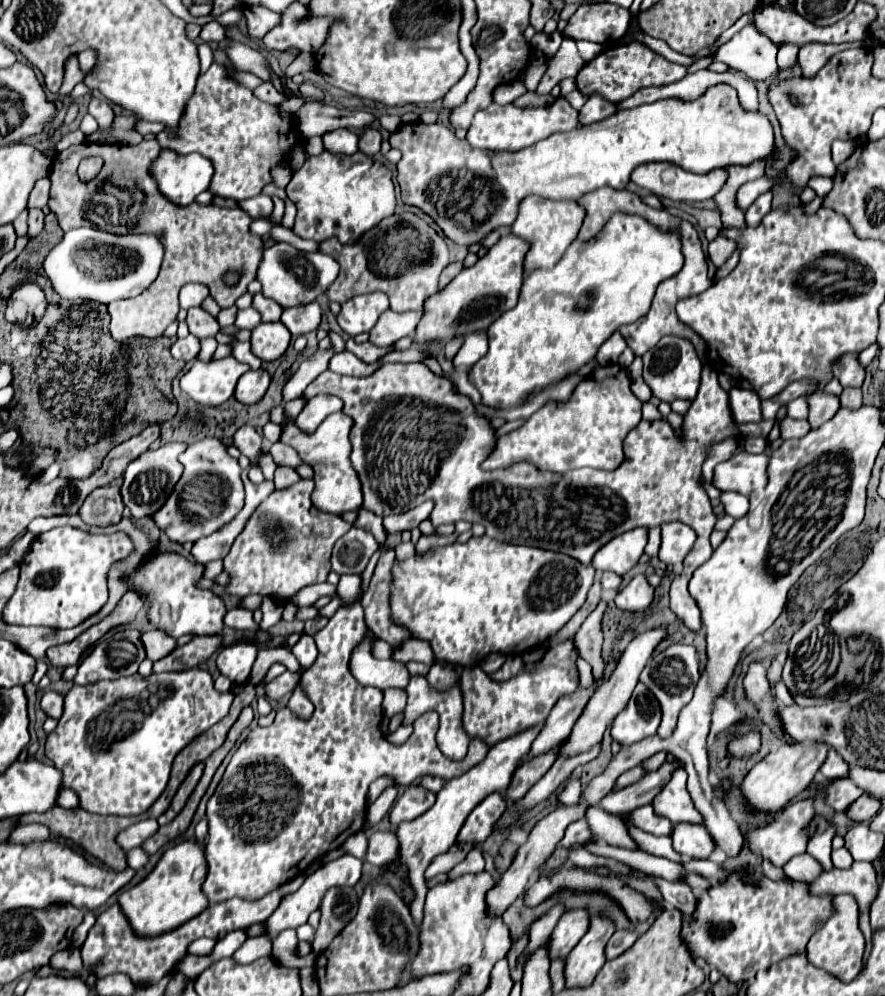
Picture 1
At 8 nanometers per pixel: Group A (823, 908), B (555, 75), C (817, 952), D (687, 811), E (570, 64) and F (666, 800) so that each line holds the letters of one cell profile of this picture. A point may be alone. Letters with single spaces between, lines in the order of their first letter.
A
B E
C
D F

